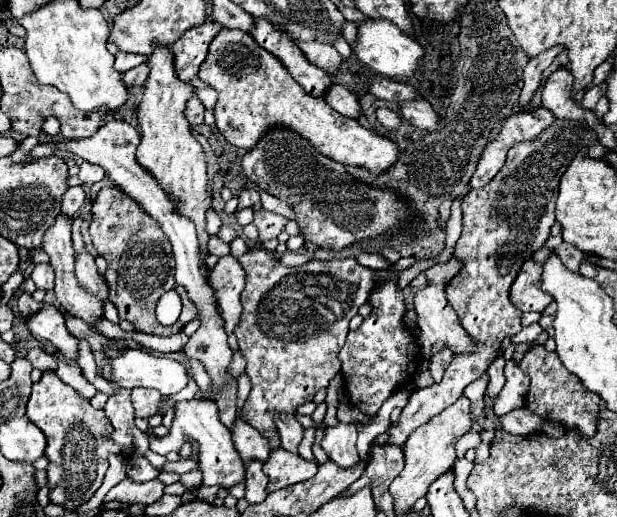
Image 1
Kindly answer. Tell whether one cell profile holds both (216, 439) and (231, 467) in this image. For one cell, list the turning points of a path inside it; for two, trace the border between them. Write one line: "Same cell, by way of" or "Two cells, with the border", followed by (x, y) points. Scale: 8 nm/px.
Same cell, by way of (222, 454)

